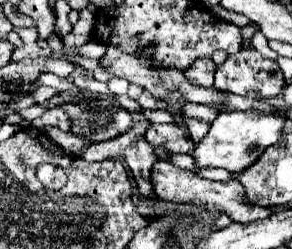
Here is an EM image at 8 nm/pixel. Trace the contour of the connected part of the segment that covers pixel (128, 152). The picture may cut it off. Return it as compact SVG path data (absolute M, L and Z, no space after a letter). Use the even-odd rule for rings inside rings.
M150 121L134 123L130 131L126 131L122 137L116 137L114 141L106 143L90 143L82 147L82 153L78 153L86 161L102 161L104 157L112 157L118 161L126 161L126 167L130 167L136 183L140 185L140 193L146 197L154 197L152 185L150 185L150 169L156 163L154 147L146 143L144 131L148 129Z

